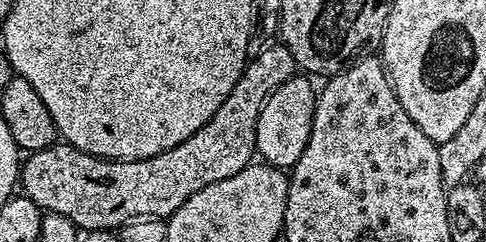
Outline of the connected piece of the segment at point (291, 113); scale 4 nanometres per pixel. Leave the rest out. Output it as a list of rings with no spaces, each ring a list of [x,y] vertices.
[[[294,75],[287,83],[280,85],[267,99],[257,124],[256,156],[264,164],[275,165],[278,169],[288,170],[303,155],[303,147],[311,139],[311,129],[315,119],[318,90],[313,89],[305,75]]]

